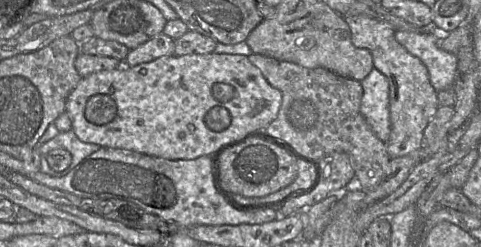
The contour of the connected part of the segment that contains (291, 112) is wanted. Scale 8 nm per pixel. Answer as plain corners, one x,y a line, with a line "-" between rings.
255,53
248,59
282,94
278,115
267,126
265,134
281,140
305,159
320,160
331,152
347,153
355,170
356,187
363,191
374,188
389,174
391,158
386,145
374,134
360,112
363,89
359,81
325,68
305,68

